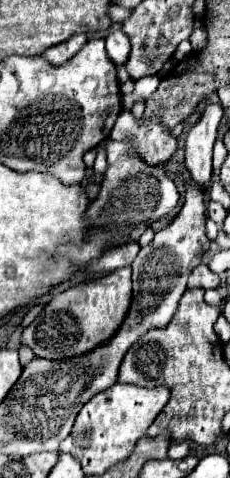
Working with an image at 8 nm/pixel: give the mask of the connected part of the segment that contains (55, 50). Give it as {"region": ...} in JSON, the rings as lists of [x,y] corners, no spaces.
{"region":[[[75,34],[75,36],[71,36],[69,40],[47,48],[47,50],[43,52],[43,56],[45,56],[51,64],[57,66],[57,64],[63,64],[63,62],[67,62],[69,58],[73,58],[73,54],[79,52],[85,42],[87,42],[87,36],[85,36],[85,34]]]}

